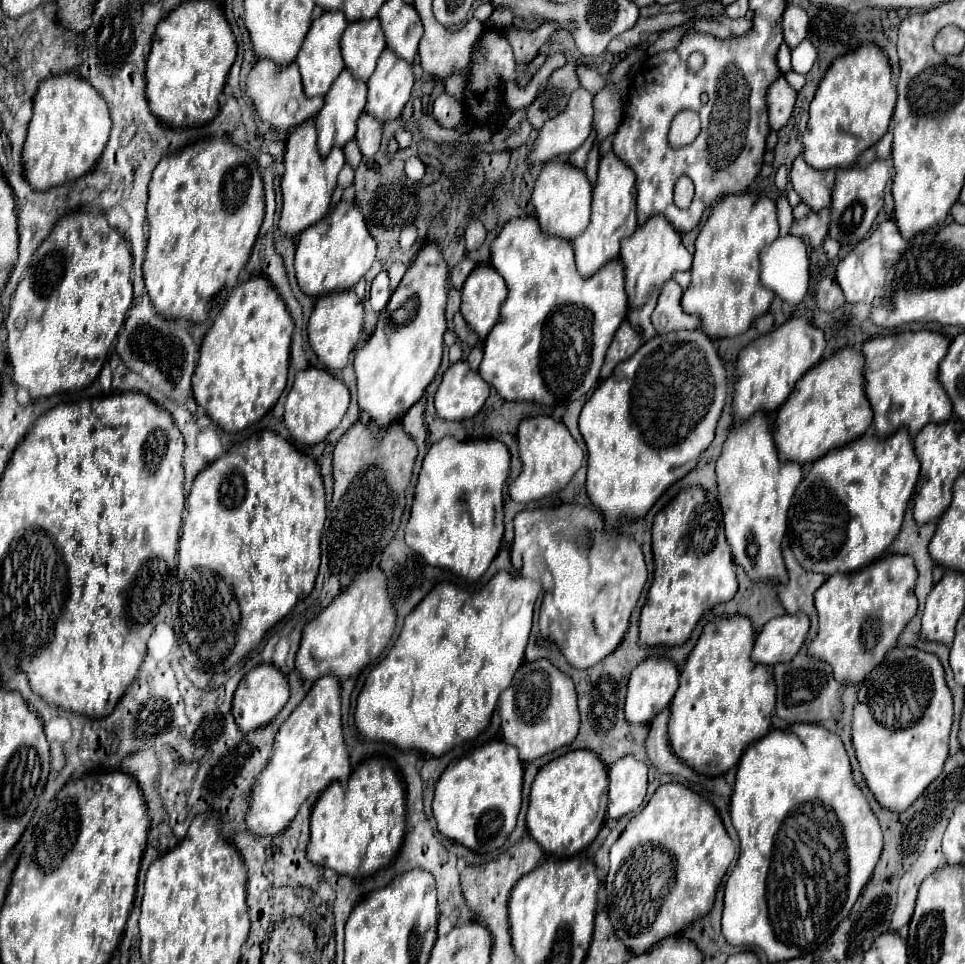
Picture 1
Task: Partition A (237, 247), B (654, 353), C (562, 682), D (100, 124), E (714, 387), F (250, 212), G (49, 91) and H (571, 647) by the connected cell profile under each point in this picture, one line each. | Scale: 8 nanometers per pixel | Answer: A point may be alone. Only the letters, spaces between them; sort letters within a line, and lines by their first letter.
A F
B E
C
D G
H

